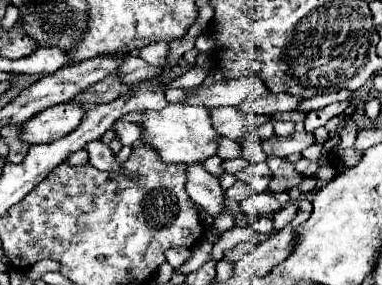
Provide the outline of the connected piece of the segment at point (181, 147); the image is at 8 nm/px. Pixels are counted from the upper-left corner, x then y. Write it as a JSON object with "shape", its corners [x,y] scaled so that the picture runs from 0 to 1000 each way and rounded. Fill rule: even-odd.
{"shape":[[[476,354],[461,368],[440,368],[424,389],[382,389],[377,404],[335,396],[317,421],[372,432],[372,446],[382,460],[382,502],[393,502],[435,572],[508,572],[508,565],[524,572],[534,558],[565,544],[576,474],[555,446],[555,411],[550,411],[545,375],[497,368],[497,361]]]}

